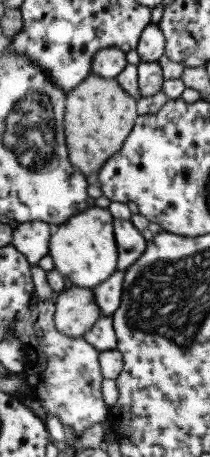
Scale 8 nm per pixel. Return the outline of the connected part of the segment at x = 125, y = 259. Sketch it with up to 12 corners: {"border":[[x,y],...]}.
{"border":[[115,219],[118,270],[145,253],[148,241],[131,220]]}

